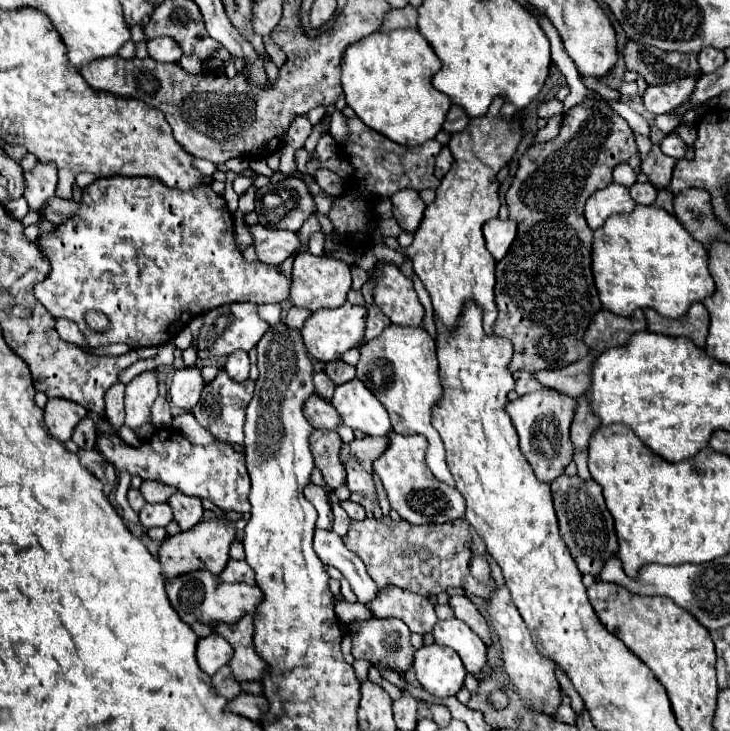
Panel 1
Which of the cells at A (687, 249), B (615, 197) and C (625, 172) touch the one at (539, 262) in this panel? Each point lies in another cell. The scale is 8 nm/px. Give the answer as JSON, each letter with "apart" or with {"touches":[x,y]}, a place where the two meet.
{"A":{"touches":[592,271]},"B":{"touches":[586,201]},"C":{"touches":[614,169]}}

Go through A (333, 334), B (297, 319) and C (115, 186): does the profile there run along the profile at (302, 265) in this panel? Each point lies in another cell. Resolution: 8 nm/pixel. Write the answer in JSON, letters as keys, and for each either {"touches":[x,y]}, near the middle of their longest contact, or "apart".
{"A":{"touches":[329,308]},"B":{"touches":[302,308]},"C":{"touches":[290,287]}}

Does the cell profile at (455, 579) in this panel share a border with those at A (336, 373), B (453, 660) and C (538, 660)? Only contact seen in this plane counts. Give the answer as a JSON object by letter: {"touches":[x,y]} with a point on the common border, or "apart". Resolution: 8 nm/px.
{"A":"apart","B":"apart","C":{"touches":[493,593]}}

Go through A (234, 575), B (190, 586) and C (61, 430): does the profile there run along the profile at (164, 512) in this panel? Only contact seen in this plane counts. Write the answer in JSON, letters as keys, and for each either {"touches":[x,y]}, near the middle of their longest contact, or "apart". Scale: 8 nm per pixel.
{"A":"apart","B":"apart","C":"apart"}

